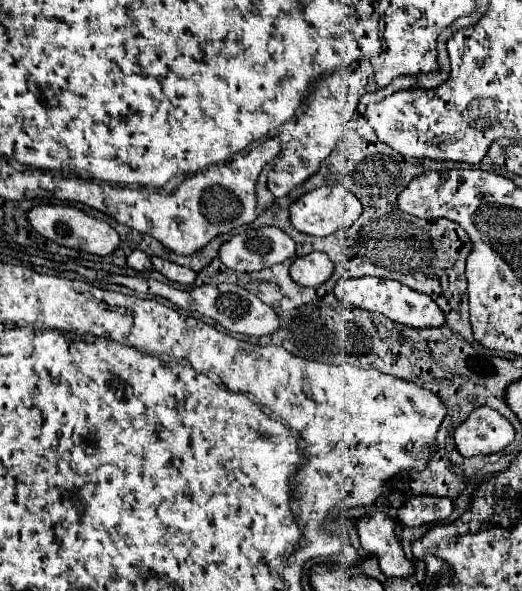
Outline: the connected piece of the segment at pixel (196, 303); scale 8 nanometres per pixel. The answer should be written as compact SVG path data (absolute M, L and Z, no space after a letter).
M105 275L105 277L101 277L101 281L103 283L125 285L125 287L131 287L131 289L135 289L139 293L165 297L173 305L177 305L179 309L185 309L185 311L191 311L191 313L197 311L199 315L211 317L217 323L221 323L227 331L233 331L233 333L243 333L243 335L249 335L249 337L263 337L263 335L273 335L281 327L277 313L269 305L265 305L259 297L255 297L253 293L249 293L247 289L243 289L239 285L219 283L219 285L203 285L203 287L195 287L195 289L189 289L189 291L181 291L181 289L175 289L175 287L171 287L167 283L153 281L153 279L143 279L143 277Z

